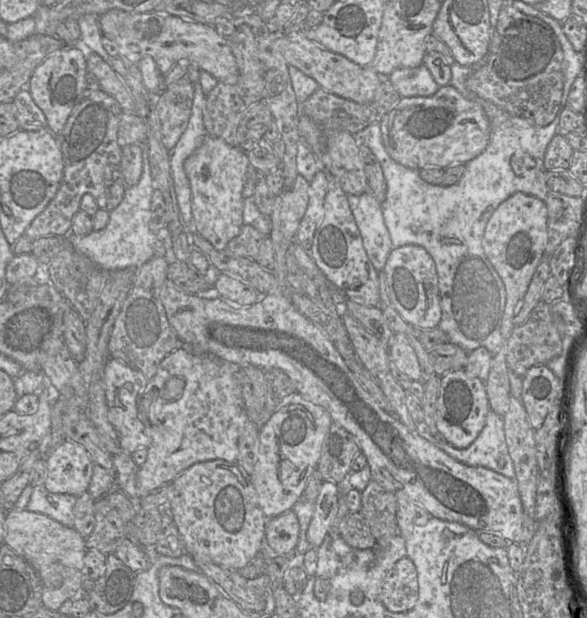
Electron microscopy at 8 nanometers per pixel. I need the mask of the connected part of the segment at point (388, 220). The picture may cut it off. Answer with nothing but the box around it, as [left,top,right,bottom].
[353,97,559,354]

